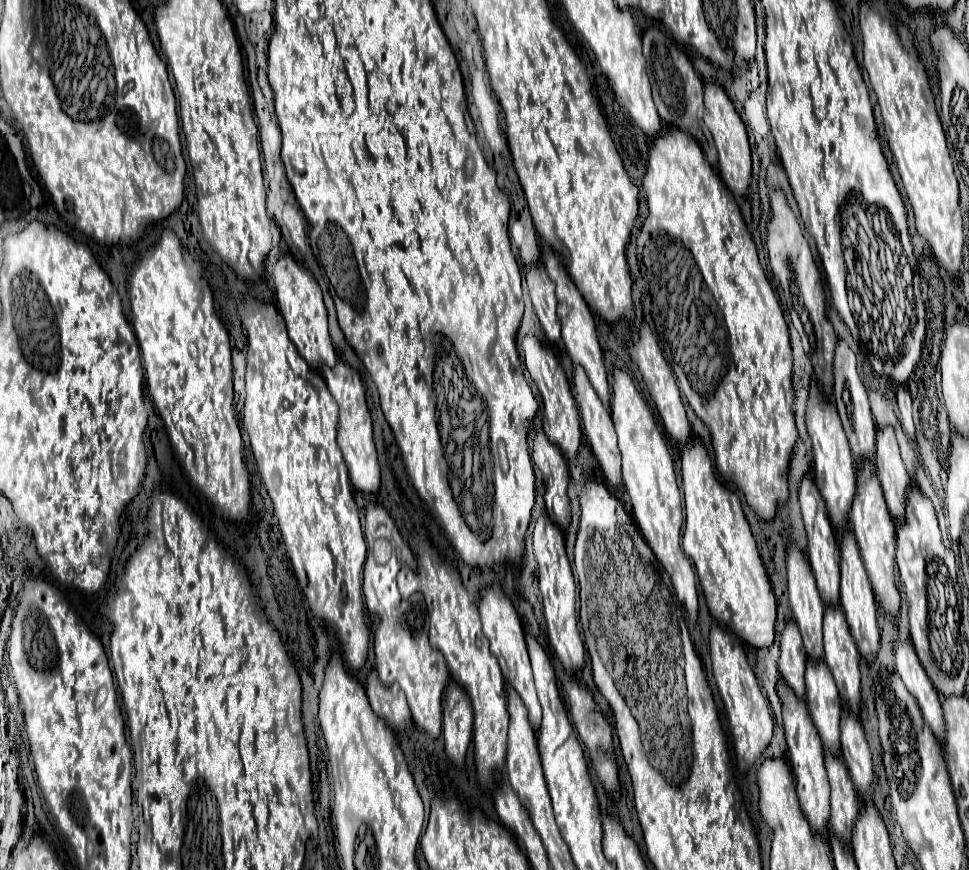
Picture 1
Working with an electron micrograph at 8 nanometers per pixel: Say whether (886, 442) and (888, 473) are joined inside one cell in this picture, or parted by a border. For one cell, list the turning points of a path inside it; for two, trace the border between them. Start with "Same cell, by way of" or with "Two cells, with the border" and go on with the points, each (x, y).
Same cell, by way of (886, 458)

